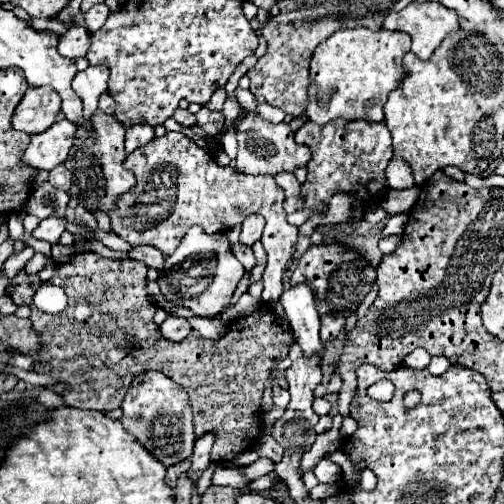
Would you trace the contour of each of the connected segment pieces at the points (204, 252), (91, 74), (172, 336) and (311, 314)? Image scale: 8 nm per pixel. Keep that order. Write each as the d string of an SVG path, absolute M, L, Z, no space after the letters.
M200 227L186 231L176 253L168 257L166 267L170 269L164 269L164 275L158 279L162 295L176 305L190 307L200 317L214 317L222 313L230 303L238 281L246 273L242 263L234 257L226 235L208 235L200 231Z
M90 65L84 71L78 71L72 87L80 95L83 103L83 113L86 119L98 109L98 97L106 91L108 81L108 67L104 65Z
M168 315L166 321L160 325L160 333L170 341L182 341L184 337L188 337L190 331L192 331L192 327L190 327L188 319L184 319L184 317Z
M306 283L290 285L282 291L278 303L284 309L284 315L288 319L288 325L302 347L304 355L310 357L314 353L324 351L324 345L320 341L320 315L316 311L314 293Z

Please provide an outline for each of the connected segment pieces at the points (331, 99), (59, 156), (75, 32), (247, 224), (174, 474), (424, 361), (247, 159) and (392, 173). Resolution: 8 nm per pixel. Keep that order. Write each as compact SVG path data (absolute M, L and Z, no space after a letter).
M366 27L344 29L320 43L310 61L310 101L306 115L314 123L328 123L332 119L384 119L384 103L388 93L402 79L402 55L410 51L412 37L400 31L368 31Z
M60 119L44 133L32 135L32 141L26 147L22 161L30 167L50 171L52 167L64 163L70 147L74 145L74 139L76 139L76 125L70 123L68 119Z
M72 25L68 27L66 33L58 37L58 53L68 59L78 59L84 57L90 47L90 35L86 27L82 25Z
M248 215L248 219L244 219L244 223L242 223L240 243L254 245L256 241L260 241L262 229L264 229L264 219L260 215Z
M184 459L184 463L180 463L180 465L168 467L168 471L166 471L166 483L168 483L170 487L176 487L178 475L184 473L184 471L188 471L188 467L190 467L190 461L188 461L188 459Z
M416 349L410 355L406 355L406 359L404 359L404 365L406 367L414 367L414 369L428 367L428 363L430 363L430 355L424 349Z
M246 115L242 123L236 127L238 135L238 157L236 157L236 169L240 173L282 173L282 171L296 171L300 167L306 167L310 161L310 151L304 145L298 145L294 141L294 131L288 123L272 125L268 121L262 121L260 117Z
M394 157L386 167L386 183L390 189L410 189L414 187L414 175L408 163L404 163L400 157Z

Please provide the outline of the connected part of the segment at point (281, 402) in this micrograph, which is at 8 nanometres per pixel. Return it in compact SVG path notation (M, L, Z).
M275 385L272 389L273 394L273 403L274 405L282 408L286 408L290 401L290 394L288 390L280 388L278 385Z

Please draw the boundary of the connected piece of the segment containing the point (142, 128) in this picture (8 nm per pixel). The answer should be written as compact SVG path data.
M132 125L126 131L126 153L132 153L134 149L146 145L154 137L154 129L148 125Z

